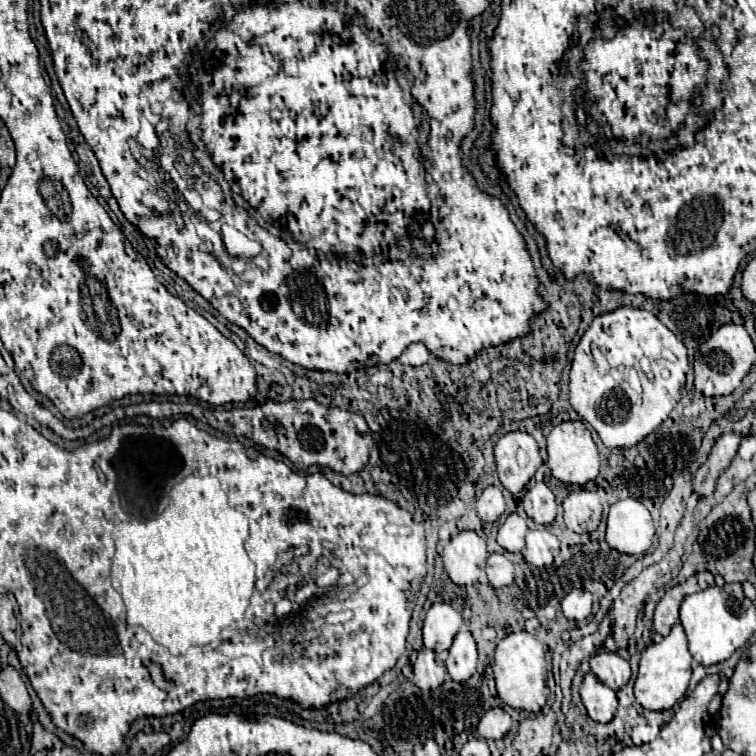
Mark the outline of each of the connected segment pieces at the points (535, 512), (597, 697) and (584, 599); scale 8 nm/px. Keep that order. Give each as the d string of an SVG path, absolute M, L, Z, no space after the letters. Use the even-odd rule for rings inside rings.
M537 481L531 489L527 489L523 497L523 505L525 505L525 513L537 525L553 523L557 513L557 503L555 503L555 495L543 481Z
M587 673L579 687L581 701L587 709L587 715L597 723L609 723L617 709L617 695L611 687L601 683L593 673Z
M573 589L561 599L561 609L567 619L583 621L591 615L591 593L585 589Z

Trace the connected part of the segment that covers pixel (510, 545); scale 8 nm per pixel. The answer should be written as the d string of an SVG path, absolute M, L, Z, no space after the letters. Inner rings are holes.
M511 513L505 523L499 527L499 533L497 533L497 543L511 551L511 553L517 553L525 547L525 533L527 533L527 523L525 519L521 519L517 513Z

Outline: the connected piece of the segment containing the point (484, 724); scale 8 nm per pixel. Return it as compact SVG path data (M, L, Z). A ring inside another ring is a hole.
M501 707L489 709L477 725L479 735L485 739L503 739L509 729L511 729L511 715L505 713Z

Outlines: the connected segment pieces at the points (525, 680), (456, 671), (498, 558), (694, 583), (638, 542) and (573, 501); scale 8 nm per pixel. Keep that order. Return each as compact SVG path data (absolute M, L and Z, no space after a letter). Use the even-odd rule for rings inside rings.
M527 631L509 633L495 649L495 663L493 675L497 683L497 693L503 703L523 709L523 711L539 711L549 695L549 687L545 683L547 667L545 667L545 653L543 645Z
M461 629L455 635L445 665L447 665L447 673L453 677L453 681L459 681L459 683L467 681L475 673L477 647L475 647L473 635L467 629Z
M493 553L487 559L487 577L495 589L511 585L513 583L513 563L505 555Z
M705 571L705 573L701 573L701 577L693 575L693 577L689 577L689 581L679 583L673 589L669 589L663 595L663 599L657 603L655 617L653 617L653 631L667 637L671 627L679 623L679 605L681 605L681 601L687 595L703 591L703 589L707 589L711 585L713 585L713 575L709 571Z
M623 499L611 505L607 517L607 543L611 549L629 555L643 555L653 545L655 527L649 511L637 499Z
M585 489L571 491L563 501L563 509L565 525L575 533L591 533L599 527L603 507L597 493Z

